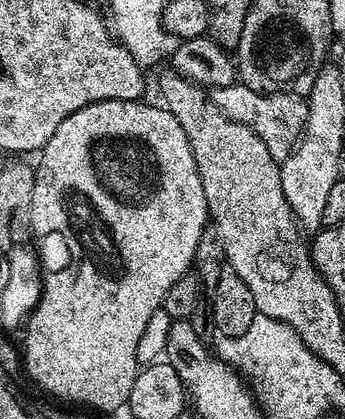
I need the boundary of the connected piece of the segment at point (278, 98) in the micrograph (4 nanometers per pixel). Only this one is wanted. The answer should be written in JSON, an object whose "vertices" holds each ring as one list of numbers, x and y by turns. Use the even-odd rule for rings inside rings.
{"vertices":[[244,84,214,86,211,90,213,102,229,118,251,127,267,144,273,158,284,160,297,146,301,133,305,131,305,121,309,115,308,101,297,92,266,92,252,90]]}

